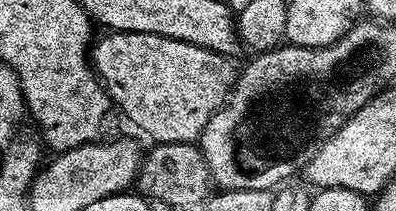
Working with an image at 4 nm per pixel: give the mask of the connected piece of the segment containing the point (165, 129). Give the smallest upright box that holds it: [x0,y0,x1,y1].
[92,31,236,143]

